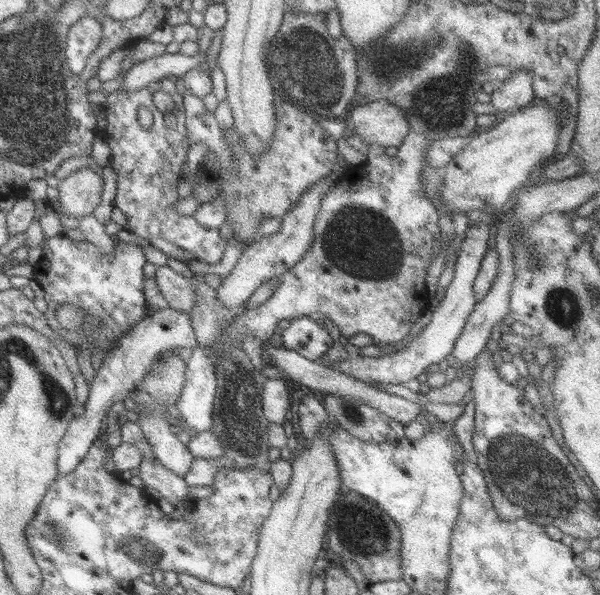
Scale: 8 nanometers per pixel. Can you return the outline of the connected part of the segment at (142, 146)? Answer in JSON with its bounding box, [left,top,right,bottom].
[100,77,226,266]

